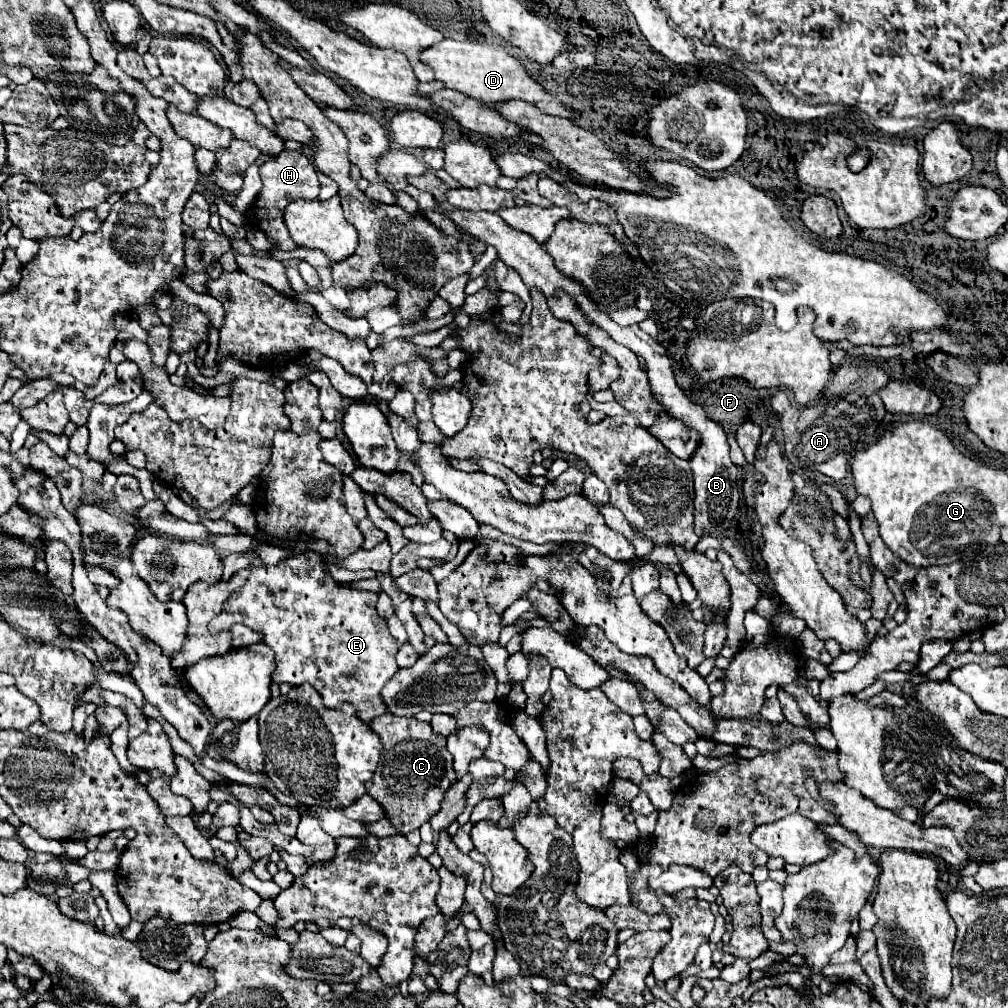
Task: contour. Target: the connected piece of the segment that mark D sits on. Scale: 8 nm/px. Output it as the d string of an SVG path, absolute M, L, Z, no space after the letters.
M444 39L428 47L426 51L422 51L420 59L434 69L436 79L440 79L446 87L462 91L488 105L522 99L522 101L528 101L540 107L548 115L558 115L558 117L568 117L568 119L574 115L566 105L562 105L554 95L550 95L538 81L534 81L516 57L508 55L502 49L480 45L480 43L462 43L454 39Z

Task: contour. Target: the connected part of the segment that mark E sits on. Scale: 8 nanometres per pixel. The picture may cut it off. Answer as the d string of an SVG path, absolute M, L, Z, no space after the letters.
M306 551L292 555L276 565L252 567L248 581L230 595L222 613L216 615L208 627L212 633L220 633L234 623L242 623L260 631L264 635L262 643L266 643L276 655L276 669L272 673L274 683L310 683L322 695L326 707L336 709L340 703L348 701L356 707L358 717L364 719L364 723L370 723L372 719L390 713L388 707L384 707L384 699L380 699L380 691L384 683L388 683L388 679L392 679L392 675L398 671L398 641L390 635L386 619L376 613L376 601L376 593L338 587L330 573L324 571L322 555Z

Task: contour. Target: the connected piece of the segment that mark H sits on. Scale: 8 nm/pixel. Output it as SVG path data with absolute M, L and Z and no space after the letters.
M282 151L280 155L264 161L260 165L260 177L262 177L262 189L256 195L252 207L248 209L248 225L254 225L260 229L268 239L274 241L274 249L280 251L292 251L298 249L296 243L292 243L292 237L288 235L288 229L284 227L284 207L296 199L316 199L320 185L318 185L318 171L312 167L312 161L298 153L298 151Z

